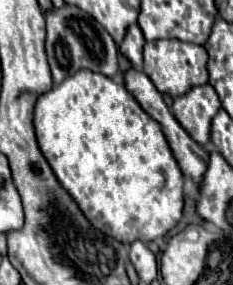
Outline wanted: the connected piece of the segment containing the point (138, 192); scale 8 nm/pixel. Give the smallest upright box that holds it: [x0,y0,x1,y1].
[34,70,184,242]

